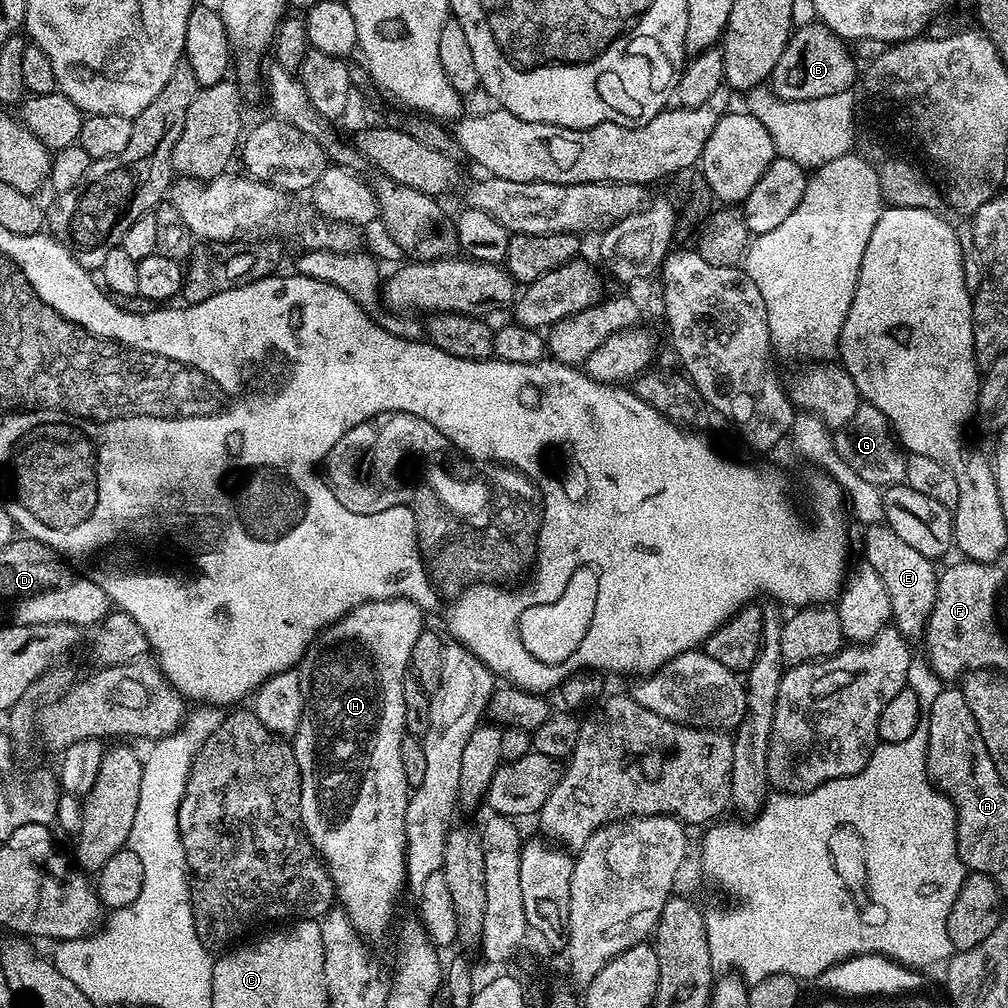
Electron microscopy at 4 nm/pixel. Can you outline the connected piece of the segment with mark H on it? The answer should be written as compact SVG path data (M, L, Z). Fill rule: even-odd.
M403 598L398 600L367 600L354 610L350 610L341 620L335 620L328 628L324 629L316 641L304 652L304 658L298 665L302 690L304 691L304 713L302 722L298 726L294 737L294 751L298 770L300 771L300 821L304 823L304 832L308 840L315 846L316 851L324 865L328 868L328 877L336 887L336 898L339 907L350 918L361 937L376 936L388 928L392 920L392 911L396 908L396 899L400 891L406 888L406 806L410 795L410 785L406 774L402 770L402 738L406 735L404 731L404 715L406 706L404 701L404 675L407 677L412 662L412 651L414 642L418 642L418 634L425 631L425 613L420 605L412 600Z

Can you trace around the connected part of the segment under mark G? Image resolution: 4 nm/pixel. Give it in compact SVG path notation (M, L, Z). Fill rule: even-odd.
M861 403L858 410L854 410L854 418L846 422L846 426L835 429L832 441L846 466L854 470L859 478L870 482L881 490L892 484L902 484L906 481L906 466L908 461L902 451L893 431L888 427L887 418L874 405Z

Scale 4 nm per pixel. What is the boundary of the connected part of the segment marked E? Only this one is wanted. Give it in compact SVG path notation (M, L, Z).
M886 523L869 524L864 532L863 559L886 582L886 594L890 594L891 623L906 638L923 637L924 627L928 625L930 610L934 610L936 597L936 582L938 568L933 561L928 560L918 550L913 550L903 538L898 538L894 530Z

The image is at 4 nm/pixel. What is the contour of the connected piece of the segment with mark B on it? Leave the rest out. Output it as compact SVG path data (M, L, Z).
M811 22L804 24L791 33L786 42L778 64L774 66L770 77L770 91L779 100L813 100L826 98L830 94L847 92L858 80L856 60L848 53L849 45L825 24Z

